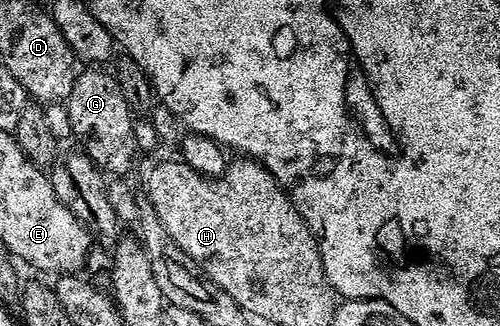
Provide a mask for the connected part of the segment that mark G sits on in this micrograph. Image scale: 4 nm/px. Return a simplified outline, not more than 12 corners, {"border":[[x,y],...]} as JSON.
{"border":[[78,72],[67,102],[80,148],[105,175],[133,165],[137,133],[121,85]]}

